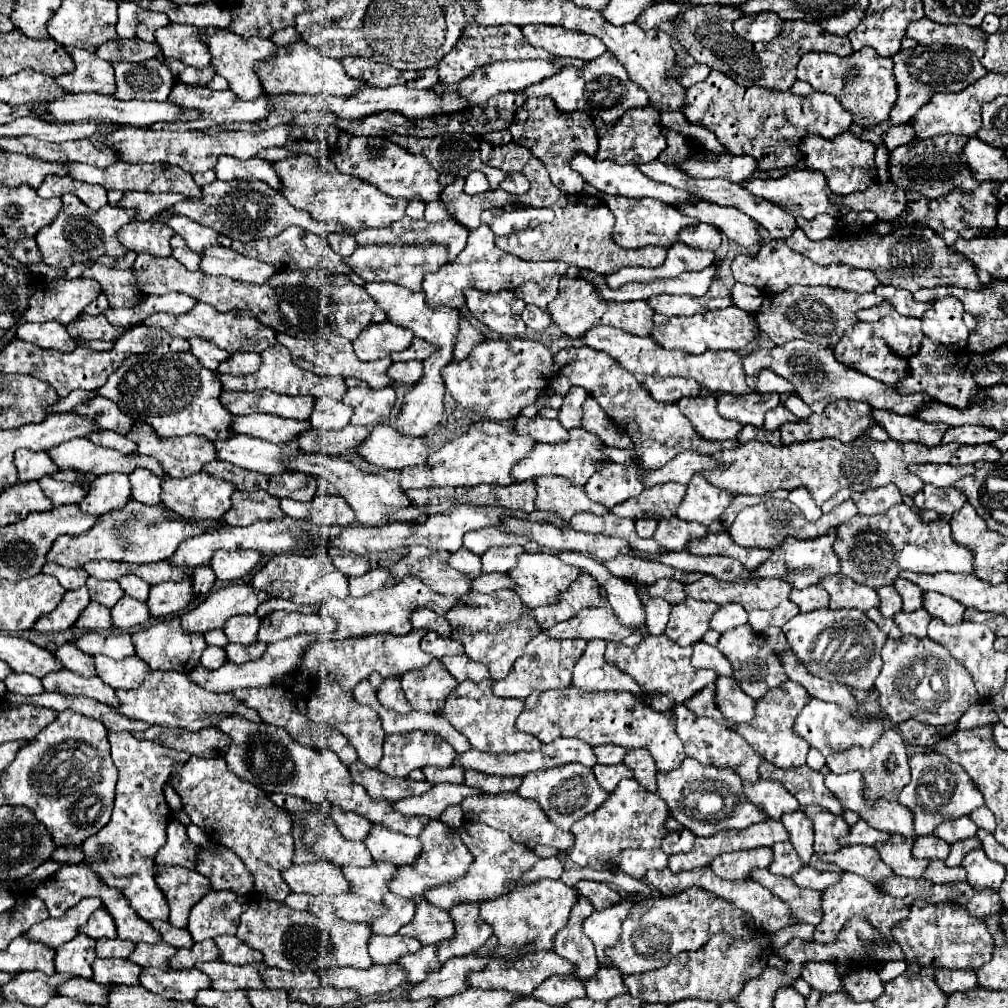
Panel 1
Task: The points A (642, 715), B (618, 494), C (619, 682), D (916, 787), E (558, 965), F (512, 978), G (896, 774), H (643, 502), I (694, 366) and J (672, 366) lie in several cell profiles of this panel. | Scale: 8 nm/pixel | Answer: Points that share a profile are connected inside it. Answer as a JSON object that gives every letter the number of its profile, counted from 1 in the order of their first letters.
{"A":1,"B":2,"C":3,"D":4,"E":5,"F":5,"G":6,"H":7,"I":8,"J":8}

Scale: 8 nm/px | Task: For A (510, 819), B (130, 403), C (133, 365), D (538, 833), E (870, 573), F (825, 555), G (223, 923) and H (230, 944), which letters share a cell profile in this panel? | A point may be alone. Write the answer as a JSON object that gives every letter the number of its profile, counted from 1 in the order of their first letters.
{"A":1,"B":2,"C":2,"D":1,"E":3,"F":4,"G":5,"H":6}

